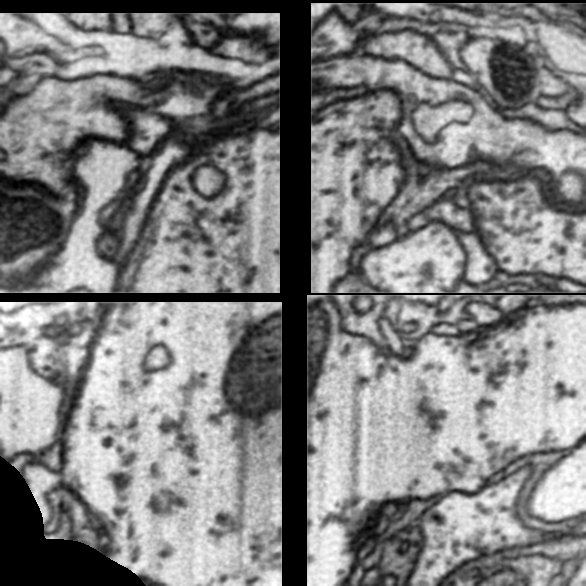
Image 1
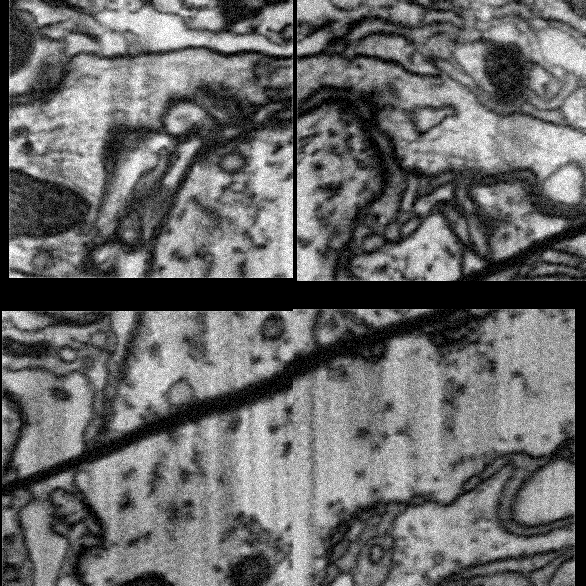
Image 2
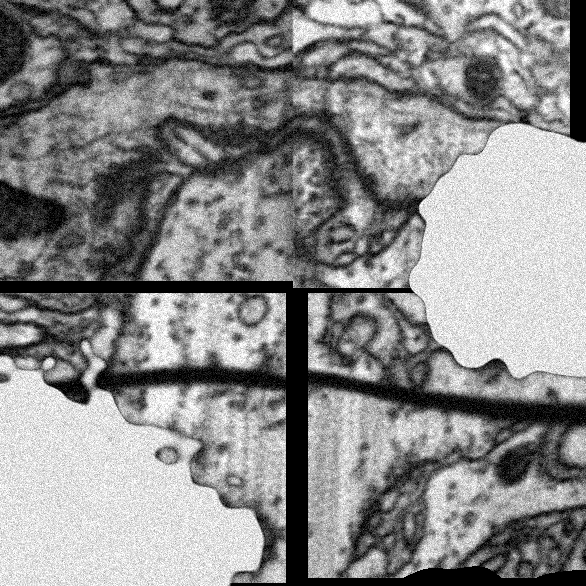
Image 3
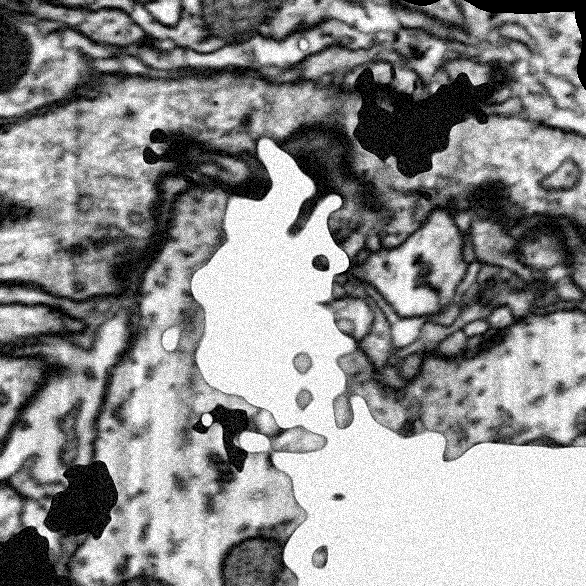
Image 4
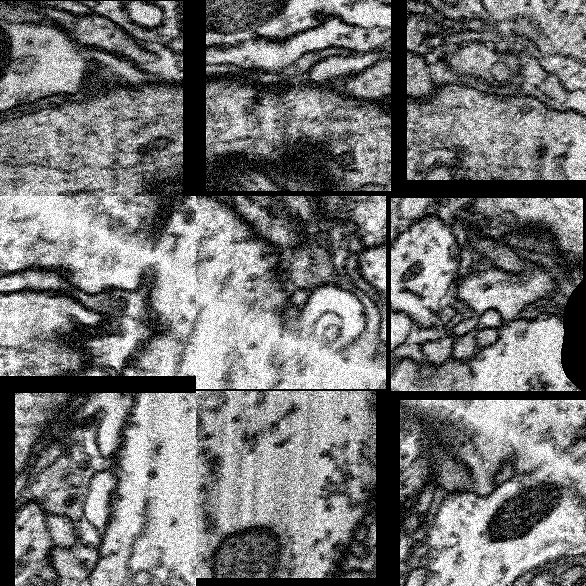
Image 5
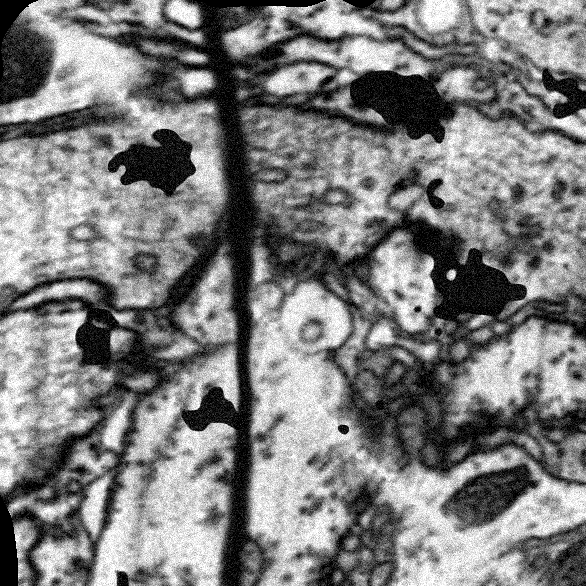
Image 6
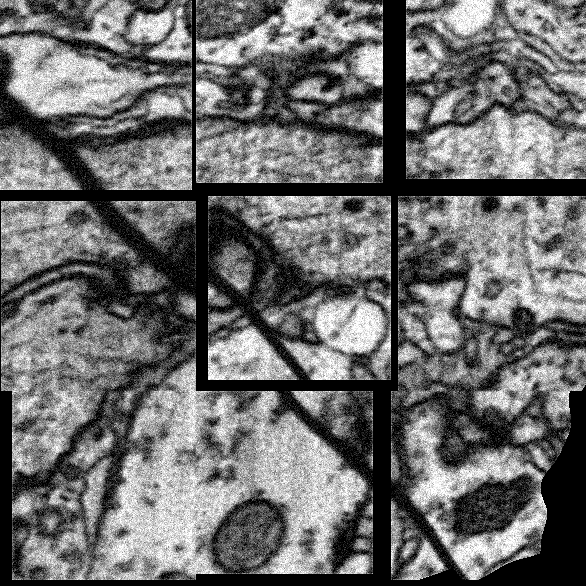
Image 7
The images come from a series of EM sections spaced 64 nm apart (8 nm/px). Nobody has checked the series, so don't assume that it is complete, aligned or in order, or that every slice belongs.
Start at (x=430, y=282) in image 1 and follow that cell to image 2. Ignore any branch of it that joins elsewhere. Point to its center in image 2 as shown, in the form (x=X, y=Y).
(x=424, y=276)

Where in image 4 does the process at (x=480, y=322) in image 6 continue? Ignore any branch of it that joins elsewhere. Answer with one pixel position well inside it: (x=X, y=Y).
(x=501, y=318)

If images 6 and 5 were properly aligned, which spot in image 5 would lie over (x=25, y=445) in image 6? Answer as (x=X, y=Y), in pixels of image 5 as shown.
(x=29, y=446)

